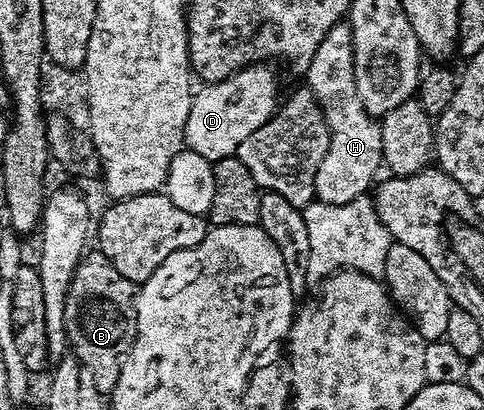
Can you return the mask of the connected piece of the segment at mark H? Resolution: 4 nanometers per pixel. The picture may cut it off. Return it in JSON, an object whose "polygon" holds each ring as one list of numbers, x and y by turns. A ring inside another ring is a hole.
{"polygon":[[341,22,325,34,321,46,313,54,305,73,306,87,311,89,319,103,322,104,328,124,331,126,331,141,325,158,321,158,321,166,317,170,315,179,316,197,324,204,344,204,353,202,353,198,364,195,372,187,371,179,375,171,383,164,383,147,381,146,380,121,370,116,357,94,357,82,353,74,353,46,351,45,350,23]]}

